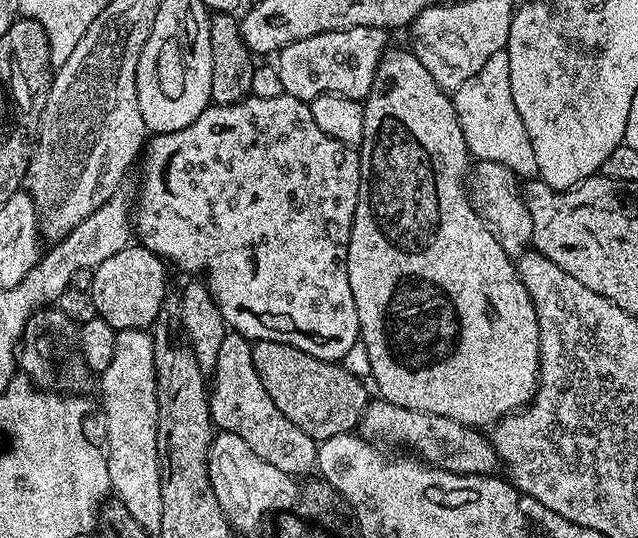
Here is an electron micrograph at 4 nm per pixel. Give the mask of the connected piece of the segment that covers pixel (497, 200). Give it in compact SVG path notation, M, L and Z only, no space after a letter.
M479 160L469 169L466 189L472 211L488 225L488 231L496 237L498 244L502 244L507 254L519 256L525 253L532 236L532 221L524 203L518 175L506 168L506 164L498 164L494 160Z

